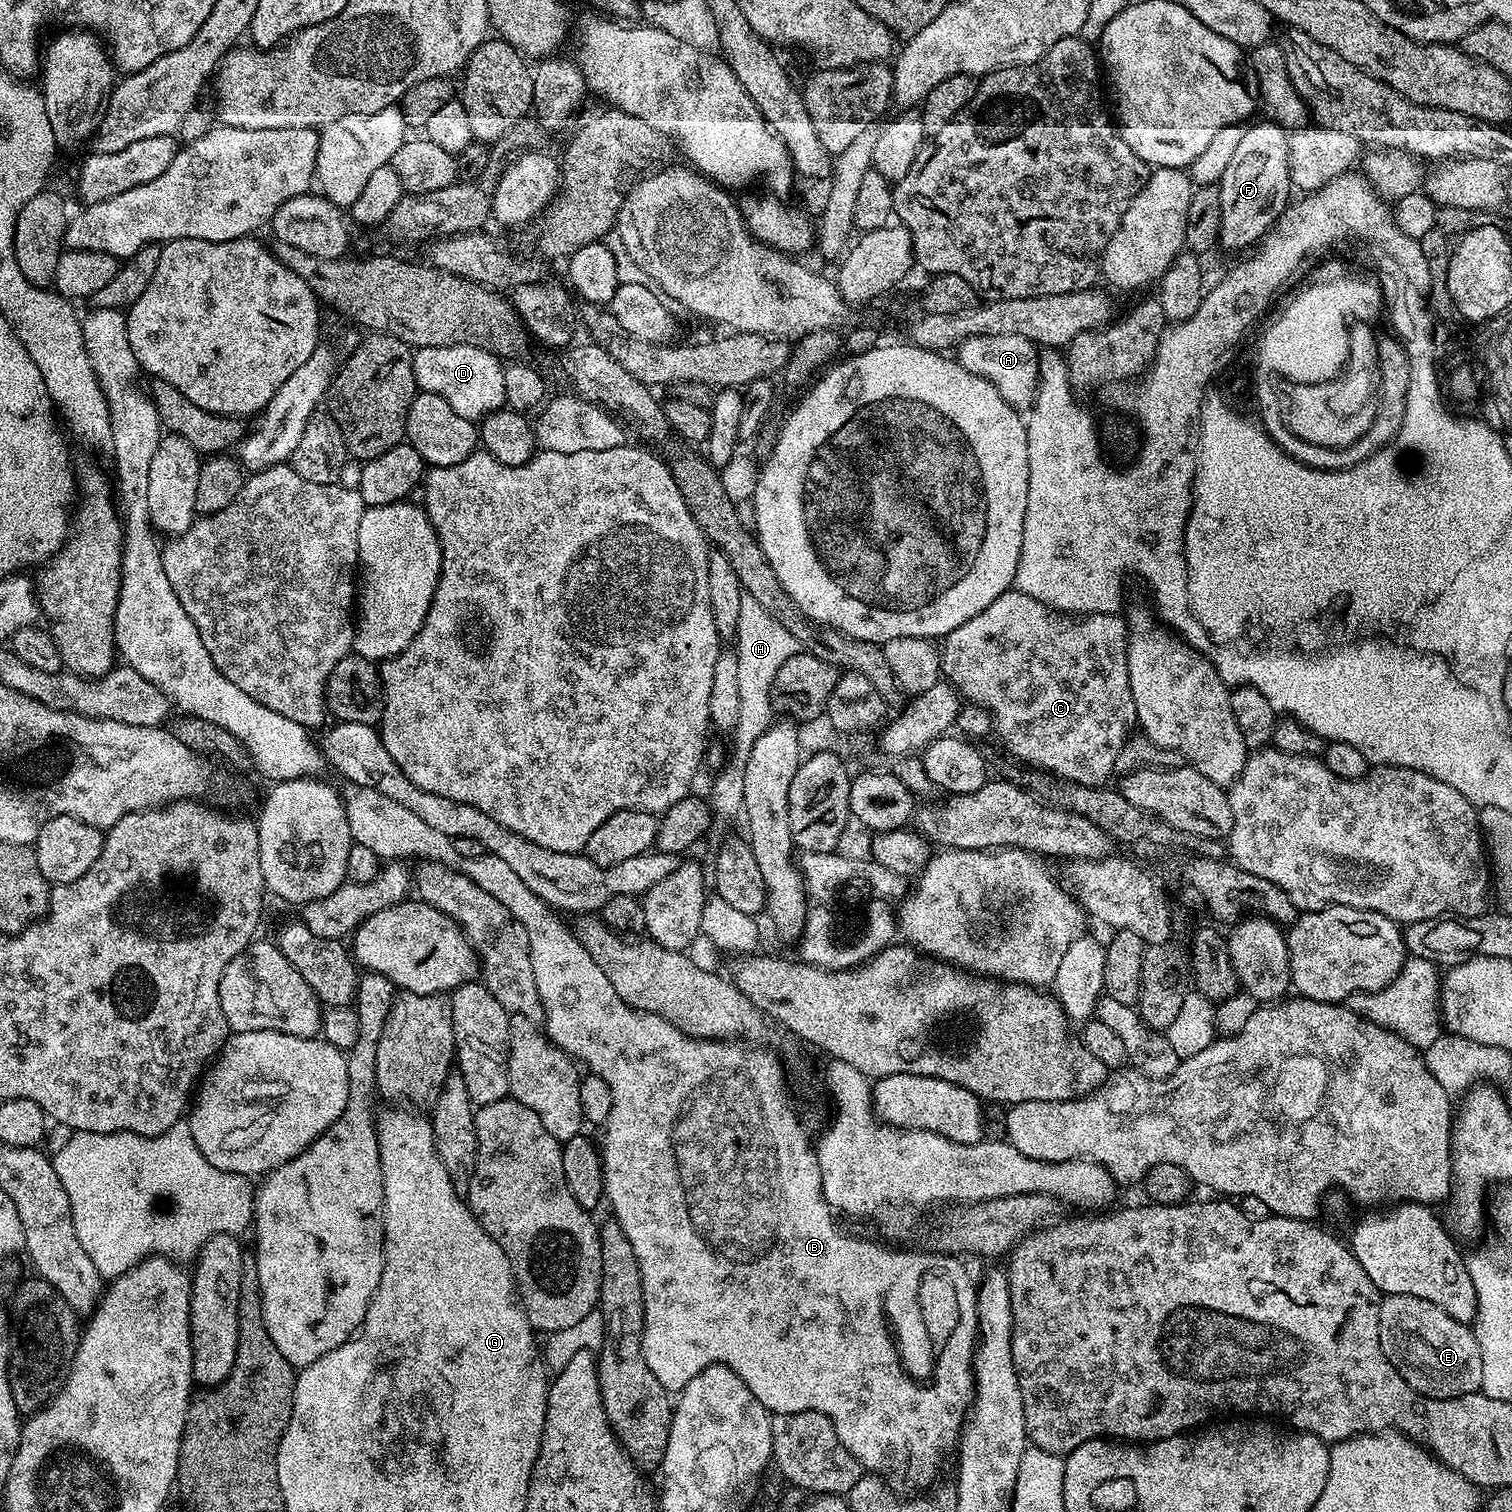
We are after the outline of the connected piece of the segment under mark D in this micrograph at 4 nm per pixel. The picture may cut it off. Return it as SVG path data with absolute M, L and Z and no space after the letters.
M451 344L417 348L412 354L416 387L421 392L438 394L462 418L479 422L491 412L505 407L506 386L502 386L505 365L501 357L473 344Z

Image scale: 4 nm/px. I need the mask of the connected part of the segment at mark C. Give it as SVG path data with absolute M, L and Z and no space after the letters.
M1009 590L1004 592L982 614L974 614L962 626L955 628L948 636L943 637L940 648L940 670L943 679L951 684L961 697L969 704L976 704L986 709L992 716L994 736L1016 760L1029 764L1032 768L1041 768L1044 772L1053 772L1053 777L1070 784L1081 784L1087 788L1098 788L1109 783L1108 779L1116 772L1116 759L1128 741L1136 724L1136 707L1130 690L1130 670L1128 669L1128 637L1130 633L1123 615L1115 612L1093 612L1091 614L1065 614L1055 611L1047 604L1038 602L1026 594Z

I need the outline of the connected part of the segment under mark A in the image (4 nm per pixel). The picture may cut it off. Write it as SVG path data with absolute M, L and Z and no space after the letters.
M1002 334L1001 336L983 336L968 338L958 345L954 359L970 374L978 378L986 378L1002 394L1009 406L1017 410L1031 408L1036 399L1036 390L1040 387L1040 358L1037 345L1018 334Z

